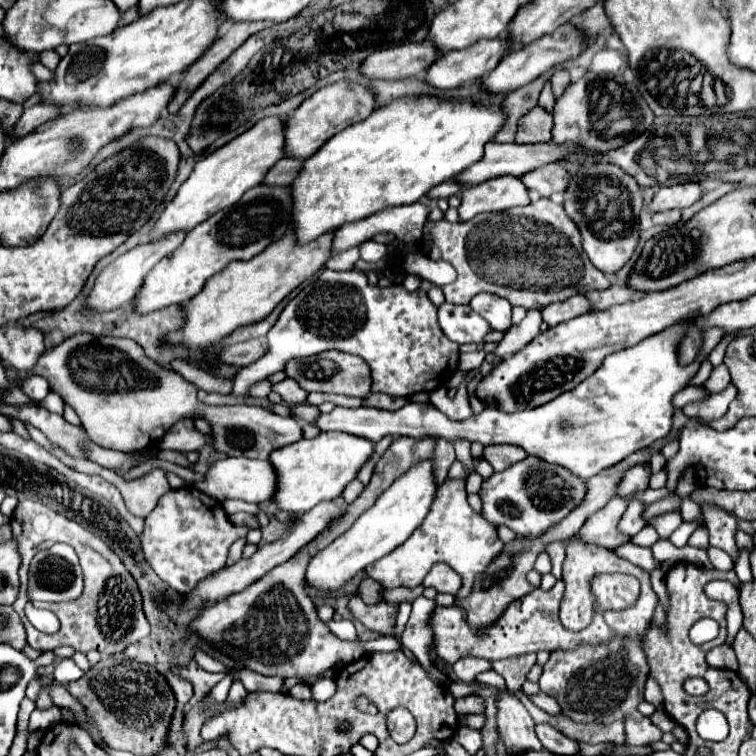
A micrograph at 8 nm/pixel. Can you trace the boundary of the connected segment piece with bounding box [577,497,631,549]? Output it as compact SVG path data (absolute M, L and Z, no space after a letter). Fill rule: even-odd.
M613 497L603 509L593 513L585 521L585 525L581 527L577 537L581 537L585 543L595 543L595 545L601 545L607 549L617 549L619 545L629 543L631 537L617 529L617 521L621 519L625 507L627 507L625 499Z

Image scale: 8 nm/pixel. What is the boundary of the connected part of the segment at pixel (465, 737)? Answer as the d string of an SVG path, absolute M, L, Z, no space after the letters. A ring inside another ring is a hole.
M460 726L454 735L457 741L470 755L476 755L481 748L482 740L480 732L466 726Z

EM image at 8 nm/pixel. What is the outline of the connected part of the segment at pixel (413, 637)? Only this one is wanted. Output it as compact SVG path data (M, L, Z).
M421 595L413 601L411 617L405 625L405 631L401 635L401 643L413 651L413 655L425 665L429 677L436 683L443 684L446 677L437 668L434 668L429 657L429 645L433 641L433 629L429 625L431 615L435 611L437 603Z

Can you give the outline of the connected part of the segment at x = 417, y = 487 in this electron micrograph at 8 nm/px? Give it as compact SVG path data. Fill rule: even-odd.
M433 459L415 463L399 479L395 479L395 483L375 501L375 505L369 507L365 513L361 513L357 521L343 535L339 535L331 545L327 545L311 559L305 579L313 587L323 591L333 591L343 587L353 575L365 571L367 565L375 563L377 559L399 547L423 523L423 519L431 509L435 493L437 493L437 481L435 481Z

